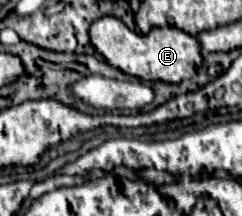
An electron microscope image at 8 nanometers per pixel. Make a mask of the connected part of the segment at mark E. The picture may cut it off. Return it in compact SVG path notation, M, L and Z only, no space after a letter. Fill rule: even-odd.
M101 16L89 28L89 38L95 52L111 66L119 68L125 74L137 76L141 80L165 80L165 82L181 82L185 78L195 76L197 66L201 66L201 46L195 36L185 34L175 26L153 28L149 34L131 32L119 18Z

